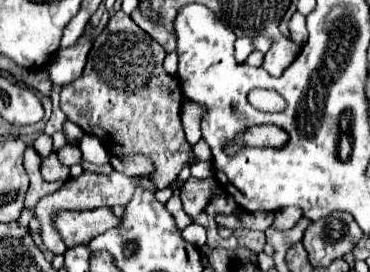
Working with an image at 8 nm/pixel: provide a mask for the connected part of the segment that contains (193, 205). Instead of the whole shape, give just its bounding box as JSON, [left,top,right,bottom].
[179,178,215,216]

